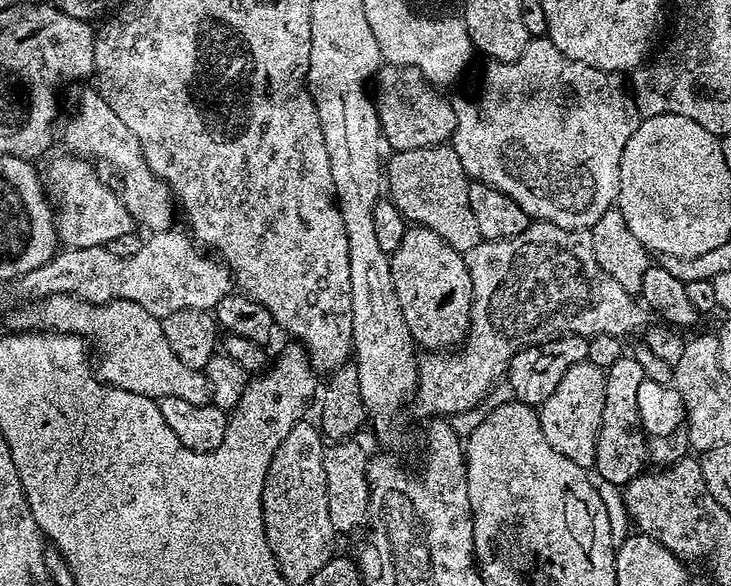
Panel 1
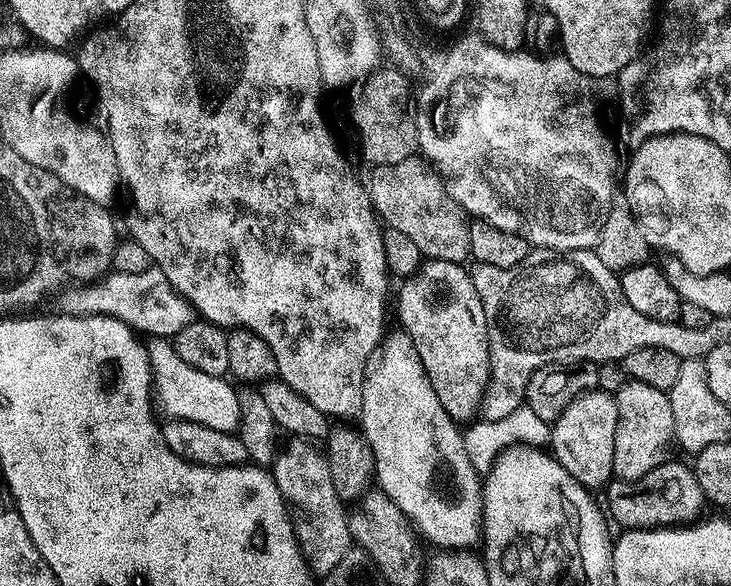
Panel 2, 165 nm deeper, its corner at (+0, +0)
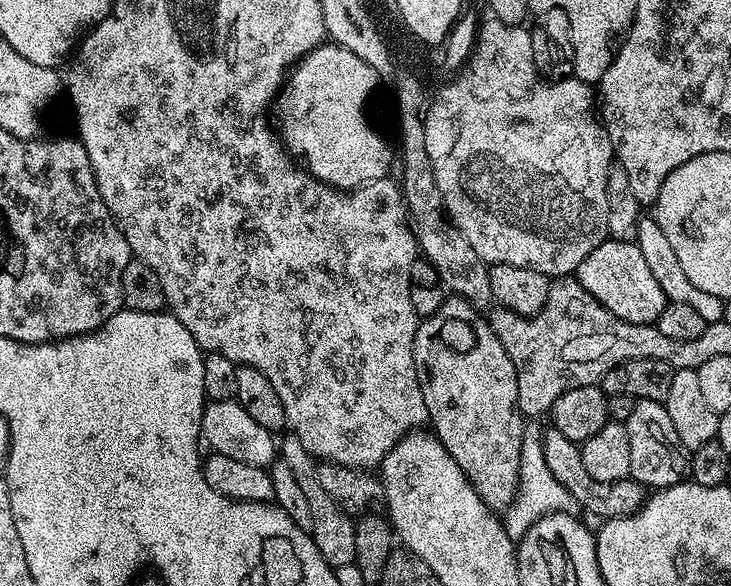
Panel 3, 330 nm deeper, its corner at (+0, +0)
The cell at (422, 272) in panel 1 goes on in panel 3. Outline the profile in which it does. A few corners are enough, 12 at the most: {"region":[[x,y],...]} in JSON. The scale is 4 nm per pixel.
{"region":[[449,295],[414,334],[431,431],[484,505],[519,486],[514,362]]}

